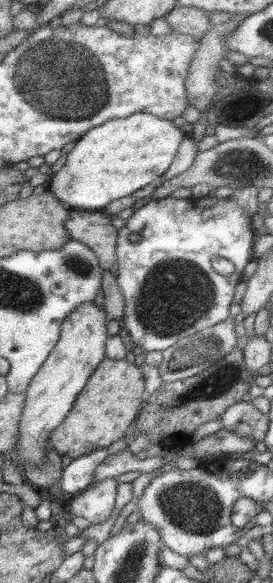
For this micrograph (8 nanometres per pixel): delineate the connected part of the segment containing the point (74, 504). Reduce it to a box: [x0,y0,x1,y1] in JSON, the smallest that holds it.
[68,478,117,525]

